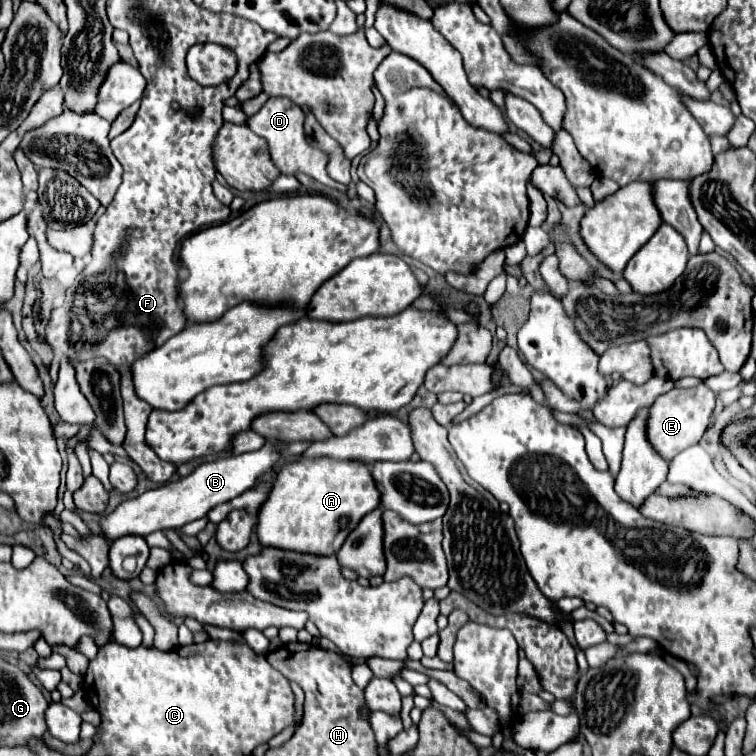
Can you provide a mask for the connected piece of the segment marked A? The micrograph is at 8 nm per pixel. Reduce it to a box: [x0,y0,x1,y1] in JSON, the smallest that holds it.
[255,457,381,555]

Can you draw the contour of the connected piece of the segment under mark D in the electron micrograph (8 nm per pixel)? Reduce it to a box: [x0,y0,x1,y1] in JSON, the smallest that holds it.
[249,97,347,191]

